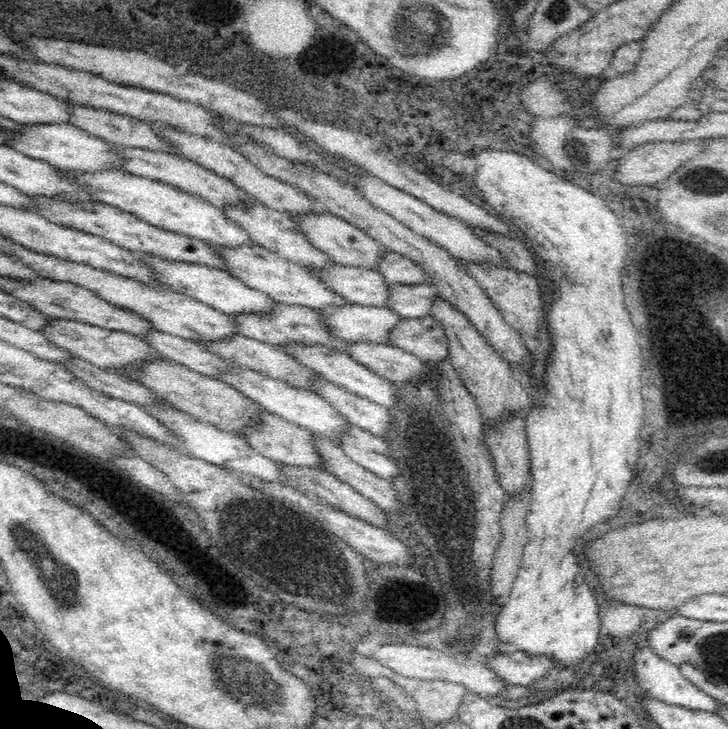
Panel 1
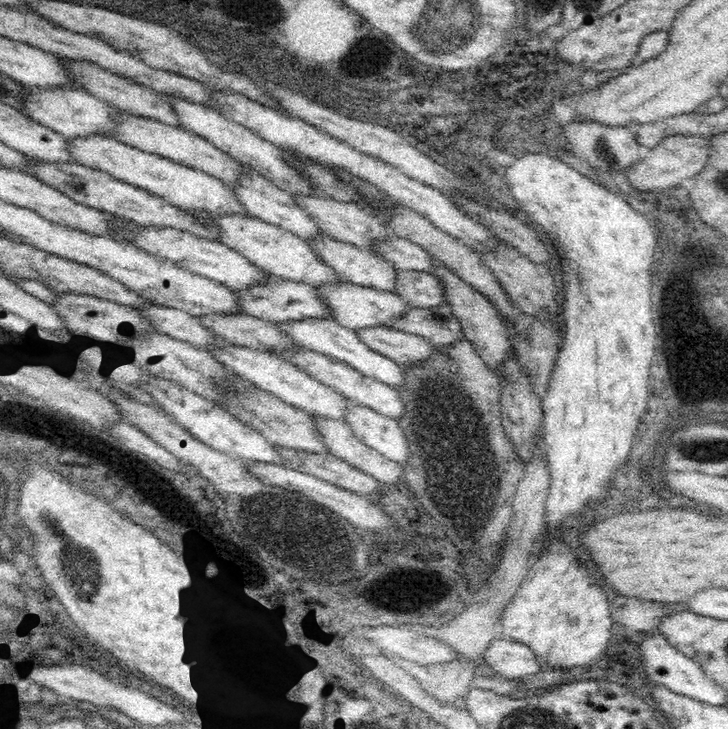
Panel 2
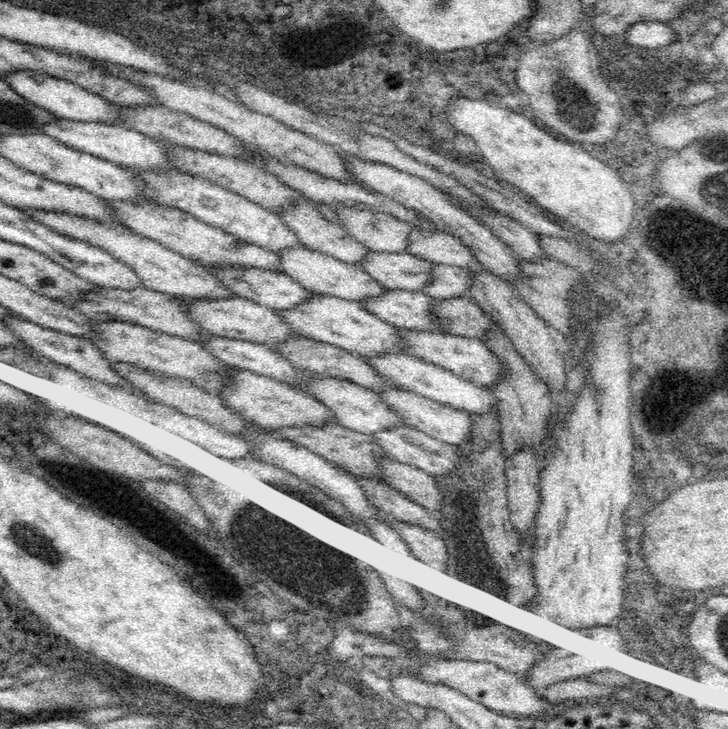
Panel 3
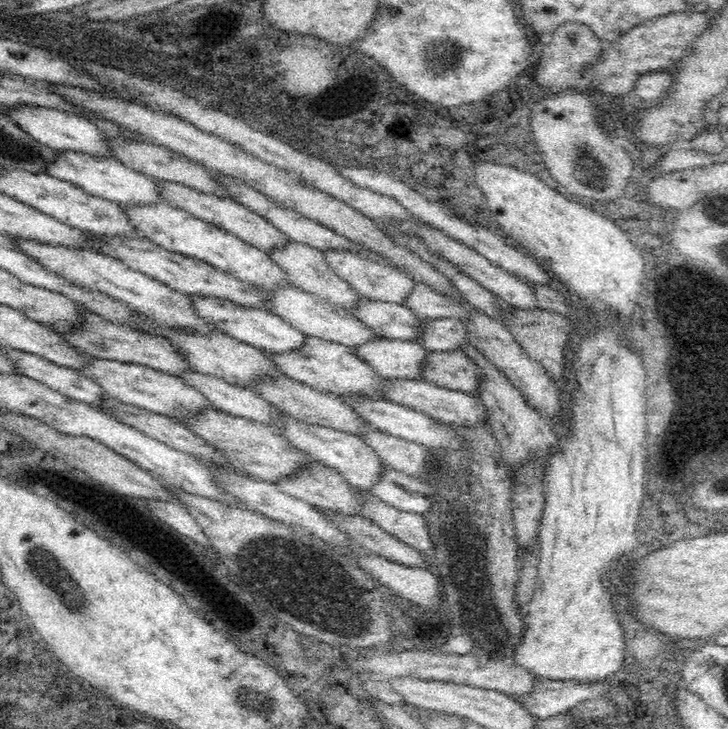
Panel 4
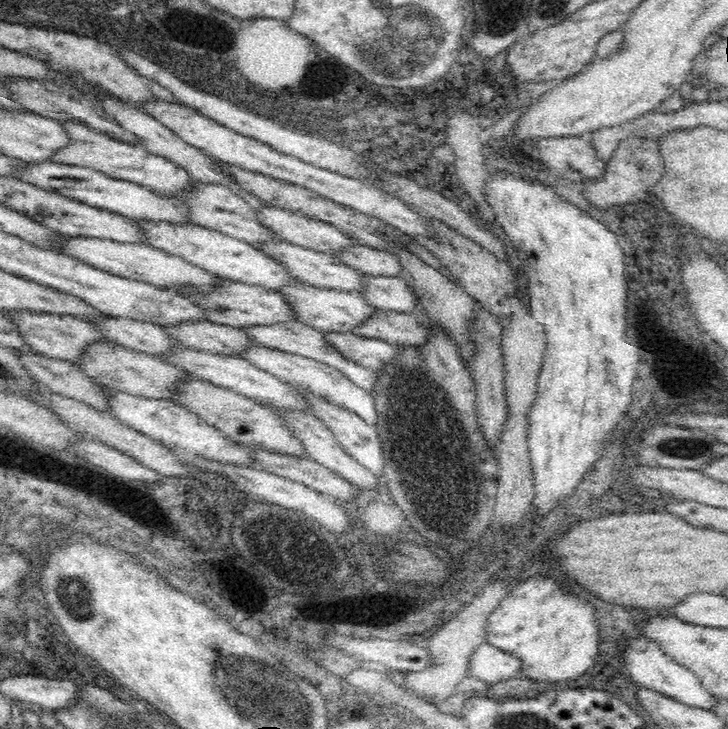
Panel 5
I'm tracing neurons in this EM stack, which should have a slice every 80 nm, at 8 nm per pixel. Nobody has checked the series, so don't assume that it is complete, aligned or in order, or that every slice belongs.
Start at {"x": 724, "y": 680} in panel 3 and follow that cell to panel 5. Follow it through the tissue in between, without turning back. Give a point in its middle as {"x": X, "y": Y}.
{"x": 650, "y": 668}

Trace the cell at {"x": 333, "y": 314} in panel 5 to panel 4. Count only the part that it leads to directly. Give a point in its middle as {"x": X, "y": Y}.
{"x": 392, "y": 359}

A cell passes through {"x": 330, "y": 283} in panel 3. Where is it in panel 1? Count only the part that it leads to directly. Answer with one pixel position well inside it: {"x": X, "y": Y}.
{"x": 289, "y": 284}

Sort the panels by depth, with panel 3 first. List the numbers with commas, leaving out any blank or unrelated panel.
3, 4, 1, 2, 5

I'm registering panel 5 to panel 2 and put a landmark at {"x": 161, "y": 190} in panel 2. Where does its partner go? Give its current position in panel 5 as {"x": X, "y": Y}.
{"x": 137, "y": 213}

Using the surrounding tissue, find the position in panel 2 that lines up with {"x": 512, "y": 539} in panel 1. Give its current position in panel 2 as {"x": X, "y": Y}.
{"x": 527, "y": 527}

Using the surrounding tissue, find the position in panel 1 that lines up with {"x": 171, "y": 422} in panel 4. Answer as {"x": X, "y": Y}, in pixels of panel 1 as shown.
{"x": 155, "y": 389}

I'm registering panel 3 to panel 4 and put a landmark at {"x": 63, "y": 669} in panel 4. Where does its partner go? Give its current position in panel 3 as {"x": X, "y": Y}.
{"x": 49, "y": 634}

